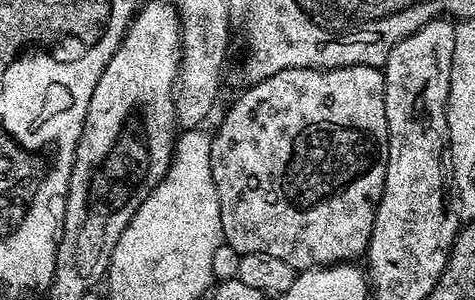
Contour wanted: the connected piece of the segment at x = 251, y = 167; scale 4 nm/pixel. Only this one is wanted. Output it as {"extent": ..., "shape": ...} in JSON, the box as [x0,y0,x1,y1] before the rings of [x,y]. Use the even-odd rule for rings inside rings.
{"extent":[209,66,387,272],"shape":[[[342,66],[332,70],[289,68],[248,87],[248,90],[228,108],[227,115],[220,120],[219,127],[211,134],[209,157],[213,168],[213,184],[217,188],[221,208],[224,243],[228,247],[231,245],[239,256],[249,252],[265,252],[265,256],[277,256],[277,260],[285,260],[285,264],[292,266],[296,272],[362,259],[366,255],[373,232],[373,220],[377,216],[377,204],[381,200],[387,171],[387,121],[382,69],[377,66]]]}

